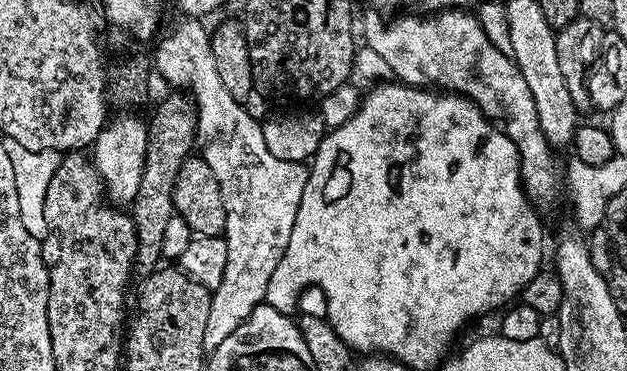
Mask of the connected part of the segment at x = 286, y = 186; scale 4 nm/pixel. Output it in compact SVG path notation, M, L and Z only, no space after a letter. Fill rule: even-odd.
M182 18L182 21L163 38L157 41L158 49L153 49L152 64L171 85L174 90L188 90L193 102L198 107L198 138L200 156L216 174L220 186L220 194L224 198L224 214L226 215L226 231L224 237L227 244L227 265L223 272L220 286L216 286L210 294L208 323L204 325L204 350L207 354L214 352L236 326L243 324L263 303L268 290L268 282L272 282L272 274L276 266L280 266L280 258L284 258L284 250L288 246L288 238L292 238L292 226L296 222L296 210L300 210L300 198L304 198L304 186L310 173L305 163L284 162L276 158L264 143L262 125L253 120L245 112L243 101L237 100L228 92L216 70L215 59L210 45L211 33L198 18Z

